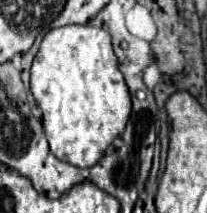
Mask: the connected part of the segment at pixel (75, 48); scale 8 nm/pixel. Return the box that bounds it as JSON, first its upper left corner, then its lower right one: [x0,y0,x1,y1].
[31,23,131,167]

